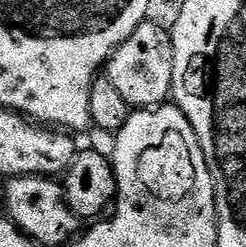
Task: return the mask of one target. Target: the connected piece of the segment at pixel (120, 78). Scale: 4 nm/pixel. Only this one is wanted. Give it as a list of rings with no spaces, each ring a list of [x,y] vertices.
[[[145,20],[106,63],[106,76],[130,108],[155,108],[169,101],[174,80],[172,36],[153,20]]]

